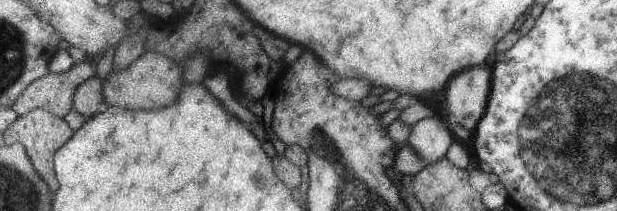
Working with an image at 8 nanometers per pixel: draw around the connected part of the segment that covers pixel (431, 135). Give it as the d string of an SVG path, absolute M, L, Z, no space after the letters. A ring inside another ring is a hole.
M437 115L427 117L412 127L407 145L415 149L421 161L435 165L449 152L455 144L449 127Z

